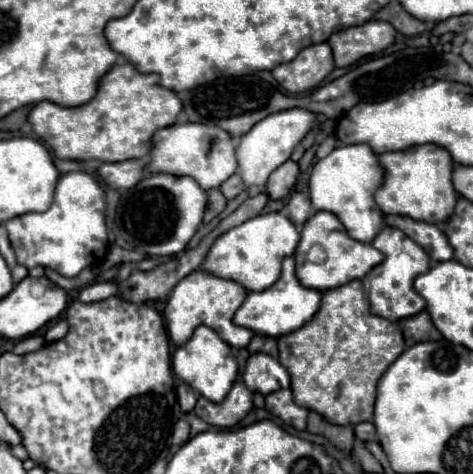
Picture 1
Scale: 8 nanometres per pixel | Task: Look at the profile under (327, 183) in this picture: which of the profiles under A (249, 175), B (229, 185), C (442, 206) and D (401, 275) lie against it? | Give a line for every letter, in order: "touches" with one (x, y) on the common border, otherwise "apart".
A: apart
B: apart
C: touches (378, 186)
D: touches (377, 233)

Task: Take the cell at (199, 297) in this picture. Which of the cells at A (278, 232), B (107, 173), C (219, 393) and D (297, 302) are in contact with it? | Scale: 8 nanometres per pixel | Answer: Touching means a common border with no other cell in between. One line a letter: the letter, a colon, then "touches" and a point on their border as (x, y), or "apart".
A: touches (224, 278)
B: apart
C: touches (212, 329)
D: touches (236, 311)

